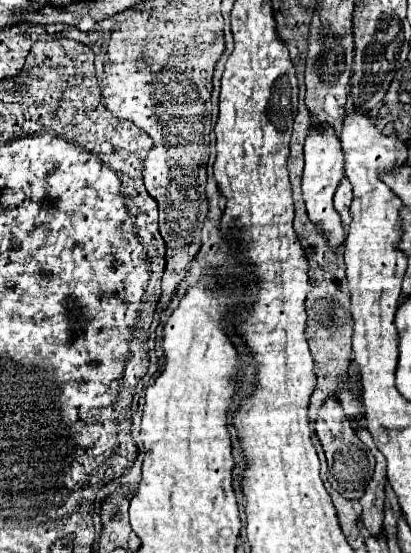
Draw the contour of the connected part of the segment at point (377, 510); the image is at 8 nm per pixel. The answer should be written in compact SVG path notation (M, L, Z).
M360 430L358 438L372 450L376 456L376 470L374 476L366 488L366 494L360 498L362 504L362 524L366 526L370 536L380 536L384 532L382 520L384 520L384 484L386 484L386 458L380 450L376 450L376 444L372 442L372 436L368 430Z

